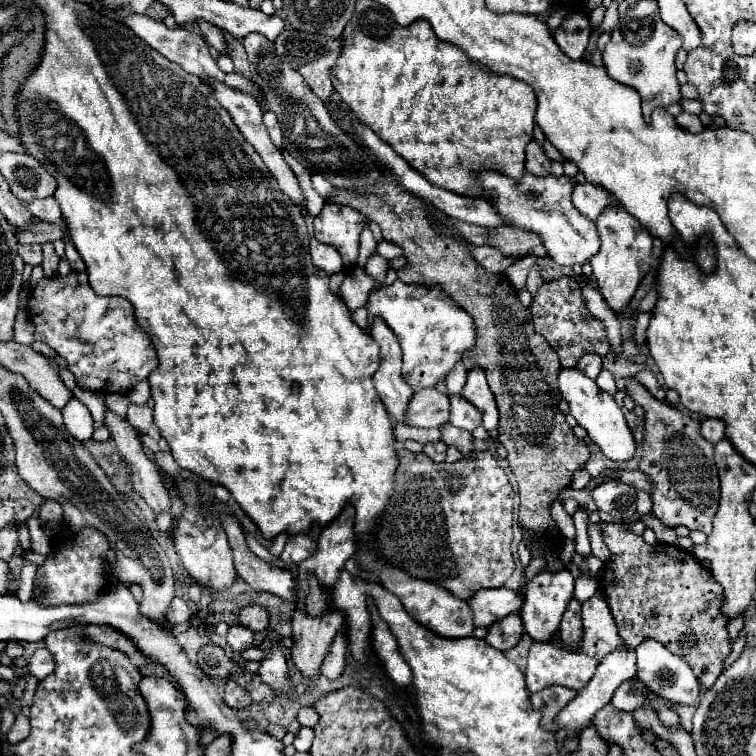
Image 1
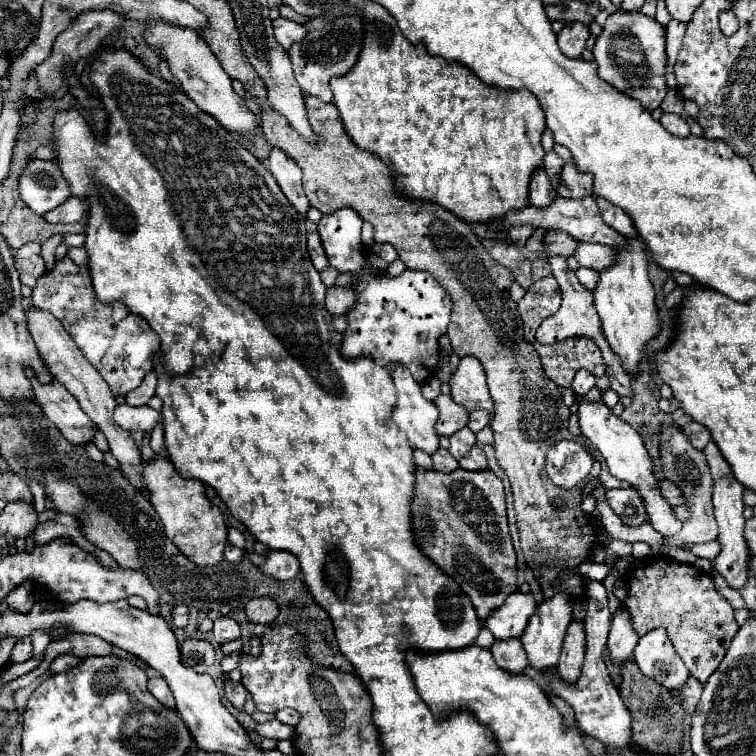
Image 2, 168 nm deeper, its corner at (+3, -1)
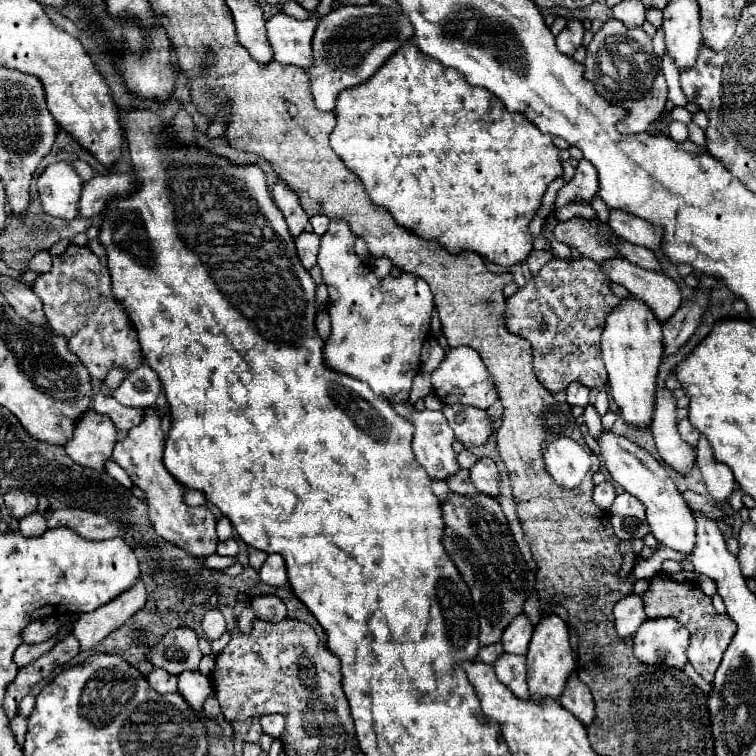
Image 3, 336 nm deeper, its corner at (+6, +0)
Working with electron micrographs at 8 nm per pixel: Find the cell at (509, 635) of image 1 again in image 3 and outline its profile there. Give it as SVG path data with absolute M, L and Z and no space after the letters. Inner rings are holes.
M502 653L494 661L494 671L498 681L512 689L516 697L528 697L528 683L526 683L526 657Z

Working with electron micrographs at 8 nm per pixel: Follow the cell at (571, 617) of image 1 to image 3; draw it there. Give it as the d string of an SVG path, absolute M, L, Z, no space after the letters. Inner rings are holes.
M574 671L572 677L568 677L564 693L560 695L560 705L572 711L584 725L590 725L594 721L594 699L586 683L580 681L578 673Z

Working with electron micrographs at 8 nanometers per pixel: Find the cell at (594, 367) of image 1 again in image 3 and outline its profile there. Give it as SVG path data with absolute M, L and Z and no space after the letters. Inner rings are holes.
M572 381L572 385L568 385L566 393L568 393L568 399L566 399L568 405L580 405L580 407L588 405L590 389L586 385L580 385L578 381Z

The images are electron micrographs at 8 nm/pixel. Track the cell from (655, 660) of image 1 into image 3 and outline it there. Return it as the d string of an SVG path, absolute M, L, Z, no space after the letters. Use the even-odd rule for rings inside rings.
M672 617L644 621L634 635L634 655L646 665L668 665L684 669L686 649L690 643L688 629Z

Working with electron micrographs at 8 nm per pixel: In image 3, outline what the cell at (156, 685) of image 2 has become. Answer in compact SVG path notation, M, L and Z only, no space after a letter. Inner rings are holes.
M154 669L148 677L148 683L150 683L150 687L156 691L156 693L174 693L178 687L176 687L176 677L174 675L170 675L168 671L164 671L164 669Z

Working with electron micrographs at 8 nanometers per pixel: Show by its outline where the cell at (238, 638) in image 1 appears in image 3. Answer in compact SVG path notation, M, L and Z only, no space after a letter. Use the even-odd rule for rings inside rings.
M216 609L208 611L208 613L204 615L204 619L202 619L202 629L204 629L204 633L206 633L206 637L208 637L210 641L220 639L222 633L226 631L226 621L224 621L222 613L216 611Z

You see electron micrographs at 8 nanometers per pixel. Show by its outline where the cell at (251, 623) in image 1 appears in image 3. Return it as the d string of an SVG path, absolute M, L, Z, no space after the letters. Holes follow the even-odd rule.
M276 595L252 597L252 609L254 609L254 615L264 621L278 623L286 619L286 605Z

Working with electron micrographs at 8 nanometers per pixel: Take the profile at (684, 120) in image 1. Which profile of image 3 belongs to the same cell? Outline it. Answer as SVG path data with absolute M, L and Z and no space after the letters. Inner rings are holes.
M672 121L672 123L668 125L668 131L670 131L670 137L672 137L674 141L686 141L686 139L688 139L688 129L686 129L686 125L680 123L680 121Z

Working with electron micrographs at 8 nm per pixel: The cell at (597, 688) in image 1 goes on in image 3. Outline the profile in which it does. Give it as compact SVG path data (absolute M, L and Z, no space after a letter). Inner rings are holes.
M632 593L614 605L614 627L620 639L634 637L636 629L644 621L646 621L646 613L642 605L642 597Z

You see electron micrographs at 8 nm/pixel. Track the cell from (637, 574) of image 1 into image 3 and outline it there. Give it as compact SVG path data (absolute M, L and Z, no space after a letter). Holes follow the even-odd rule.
M654 575L648 579L650 587L648 591L642 595L644 601L644 611L648 619L660 619L660 617L674 617L676 621L680 621L682 625L688 627L690 631L690 647L688 647L688 661L690 665L708 681L712 683L714 679L714 671L718 669L722 655L726 651L726 647L730 645L734 633L736 633L736 625L728 615L720 615L716 613L714 605L712 605L712 597L704 595L704 591L698 587L698 583L694 581L686 581L680 583L672 577L666 575Z

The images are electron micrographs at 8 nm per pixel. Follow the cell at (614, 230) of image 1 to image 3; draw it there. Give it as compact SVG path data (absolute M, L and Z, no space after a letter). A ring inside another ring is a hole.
M636 295L620 299L620 303L608 313L602 331L602 359L608 371L608 385L614 401L626 423L644 427L652 421L654 411L654 385L656 373L662 359L662 323L656 319L654 311Z

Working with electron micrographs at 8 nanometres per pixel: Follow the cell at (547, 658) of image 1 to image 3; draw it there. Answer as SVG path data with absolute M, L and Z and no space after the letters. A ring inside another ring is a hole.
M604 481L604 483L600 483L600 485L594 487L594 497L592 499L594 499L594 503L600 509L608 509L612 505L614 497L616 497L616 491L614 491L614 485L612 483Z

